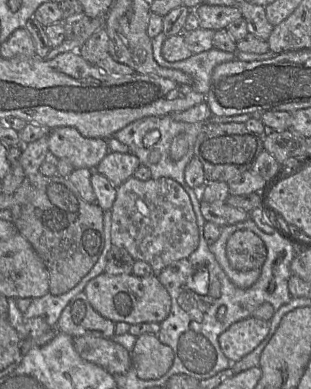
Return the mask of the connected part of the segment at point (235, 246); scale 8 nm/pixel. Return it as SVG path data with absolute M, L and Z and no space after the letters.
M249 229L235 231L227 240L226 255L237 271L261 269L267 258L263 240Z

